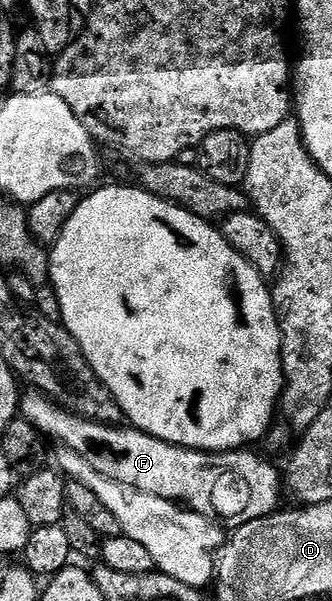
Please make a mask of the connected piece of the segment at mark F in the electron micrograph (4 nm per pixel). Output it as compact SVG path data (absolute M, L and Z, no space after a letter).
M35 389L23 392L20 415L31 422L42 436L49 440L57 439L60 447L78 453L78 457L86 457L102 477L179 503L225 528L235 529L250 521L258 521L258 517L270 515L281 506L281 468L279 471L274 464L259 459L252 449L209 453L179 447L137 431L131 425L95 423L92 419L84 419Z

